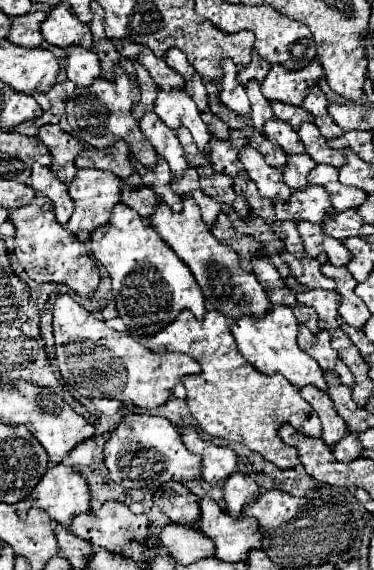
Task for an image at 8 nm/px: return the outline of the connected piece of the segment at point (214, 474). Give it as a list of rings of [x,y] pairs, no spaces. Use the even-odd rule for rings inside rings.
[[[183,426],[181,438],[183,438],[183,444],[193,454],[199,454],[203,458],[201,478],[205,482],[209,482],[211,486],[223,484],[227,476],[237,472],[237,456],[233,450],[221,448],[221,446],[215,446],[215,444],[203,440],[193,426]]]

